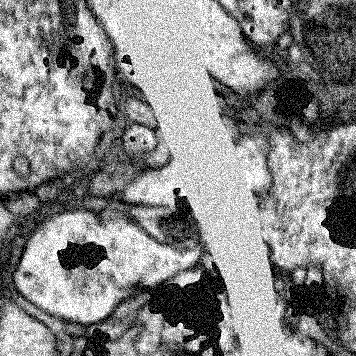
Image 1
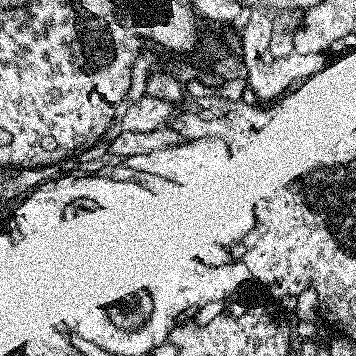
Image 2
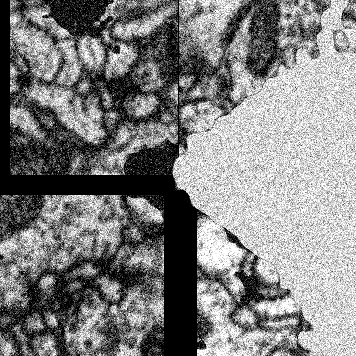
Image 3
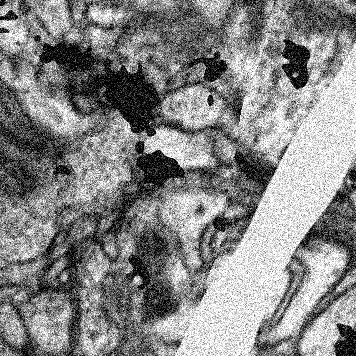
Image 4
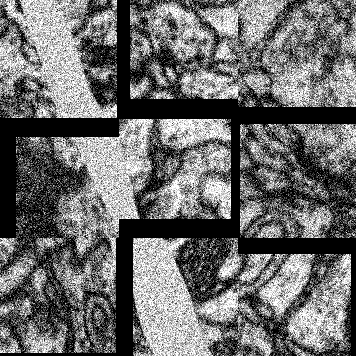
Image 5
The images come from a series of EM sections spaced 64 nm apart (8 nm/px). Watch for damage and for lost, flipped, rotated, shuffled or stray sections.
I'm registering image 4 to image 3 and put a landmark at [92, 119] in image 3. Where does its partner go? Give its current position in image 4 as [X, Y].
[59, 102]

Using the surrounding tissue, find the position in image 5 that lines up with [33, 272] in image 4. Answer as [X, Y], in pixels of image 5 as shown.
[16, 286]

